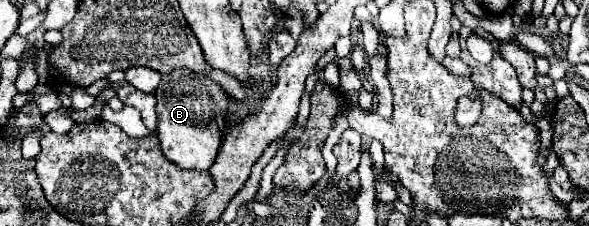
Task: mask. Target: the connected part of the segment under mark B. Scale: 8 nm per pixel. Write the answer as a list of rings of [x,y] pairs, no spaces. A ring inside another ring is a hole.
[[[176,69],[174,73],[162,75],[160,85],[154,91],[156,113],[158,113],[158,139],[164,157],[180,169],[208,169],[220,149],[222,135],[226,131],[228,95],[204,73]]]

